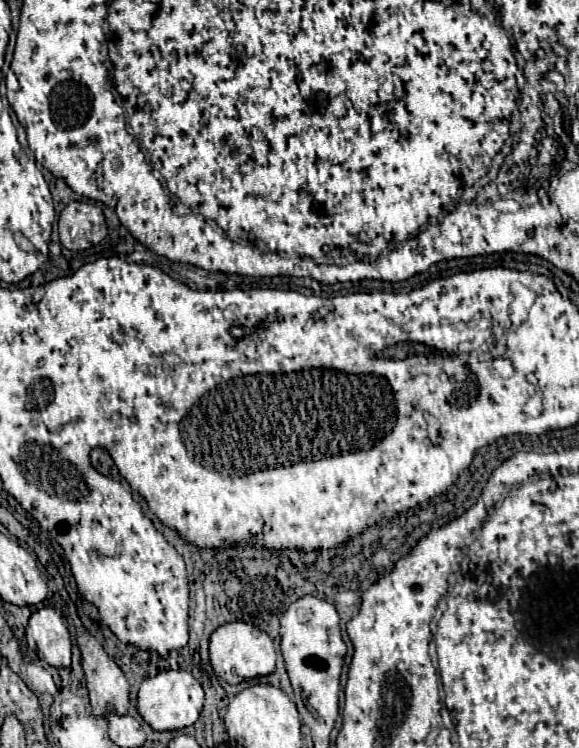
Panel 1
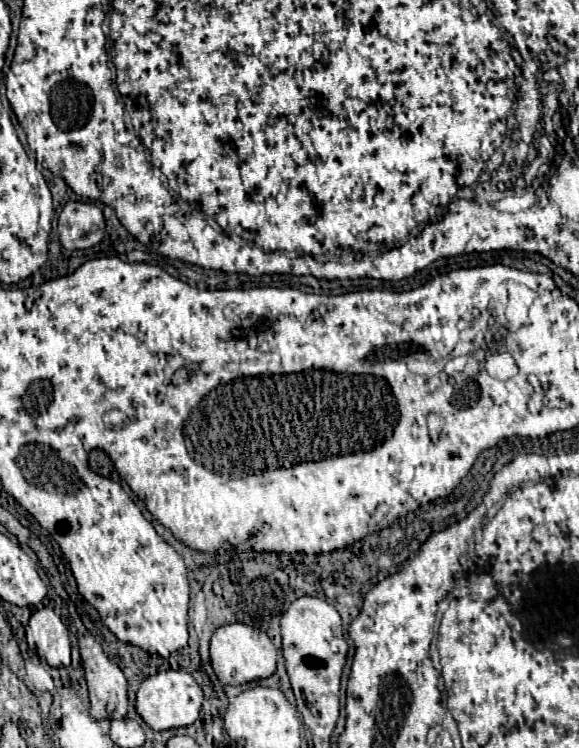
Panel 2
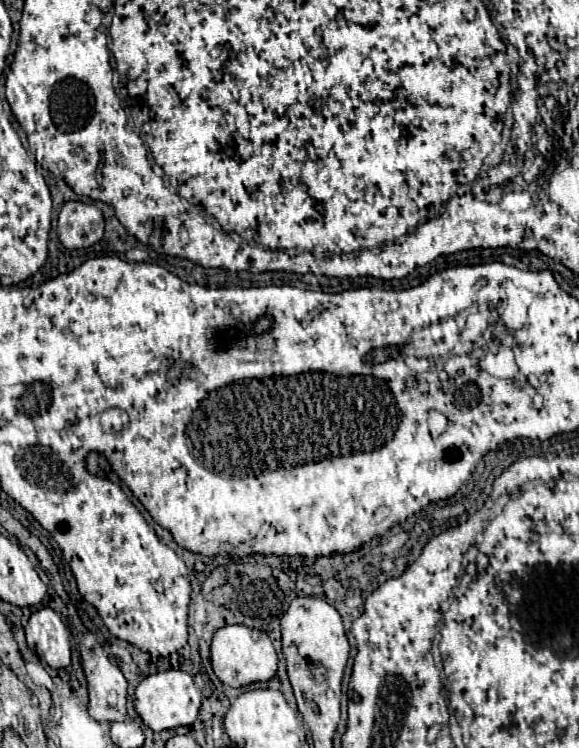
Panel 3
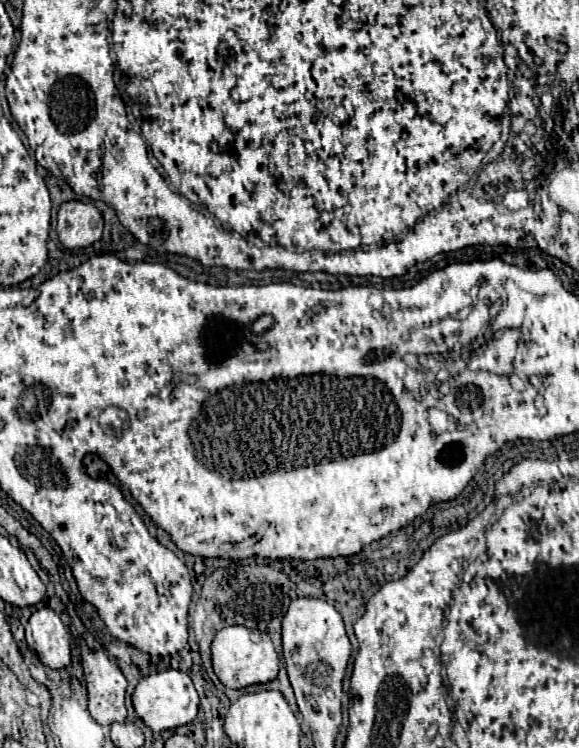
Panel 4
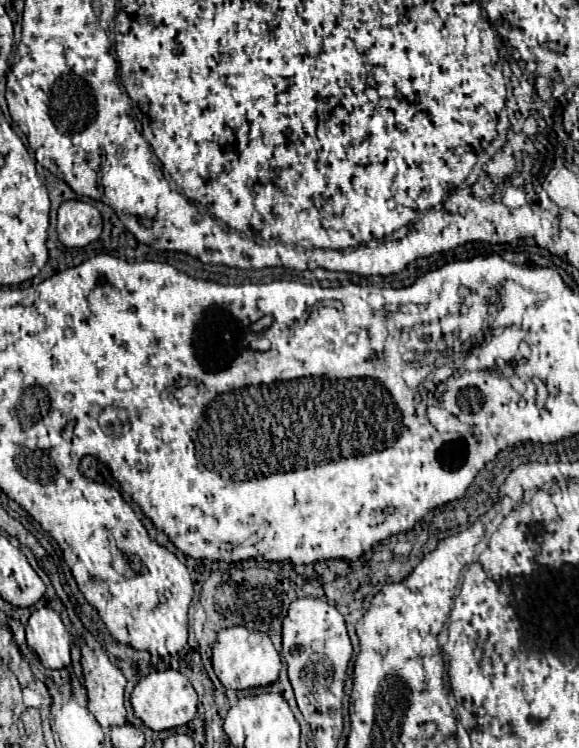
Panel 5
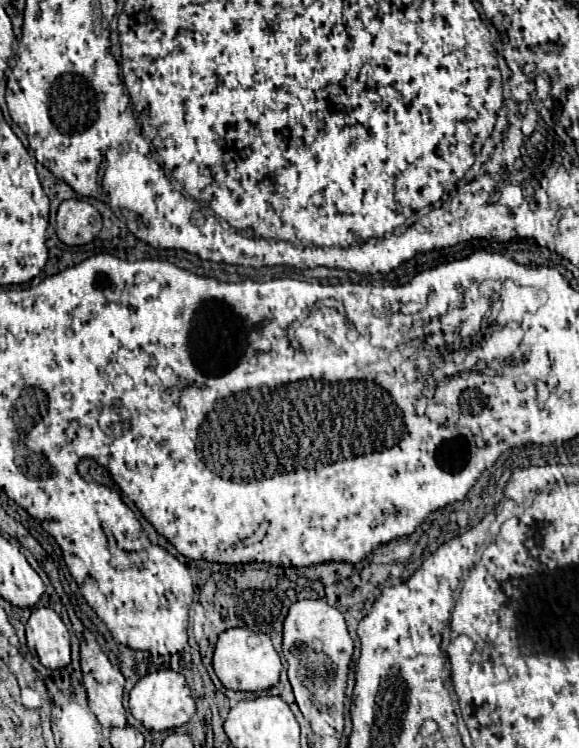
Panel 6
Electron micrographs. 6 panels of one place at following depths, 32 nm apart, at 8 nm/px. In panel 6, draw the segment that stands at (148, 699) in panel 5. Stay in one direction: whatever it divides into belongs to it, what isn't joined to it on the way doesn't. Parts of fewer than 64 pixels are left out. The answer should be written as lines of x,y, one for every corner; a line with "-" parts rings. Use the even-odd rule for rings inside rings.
162,670
162,672
152,672
144,676
132,690
130,690
130,712
132,716
142,722
150,730
168,730
168,728
178,728
186,724
192,714
196,712
196,700
186,684
186,678
182,674
176,674
174,670

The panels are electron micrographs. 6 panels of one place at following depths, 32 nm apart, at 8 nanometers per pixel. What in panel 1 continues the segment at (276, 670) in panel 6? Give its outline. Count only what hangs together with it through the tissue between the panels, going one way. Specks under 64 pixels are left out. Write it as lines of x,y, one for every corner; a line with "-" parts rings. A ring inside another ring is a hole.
230,622
216,628
210,636
210,662
216,676
224,682
240,684
244,680
272,674
276,668
276,650
270,636
260,628
246,622

